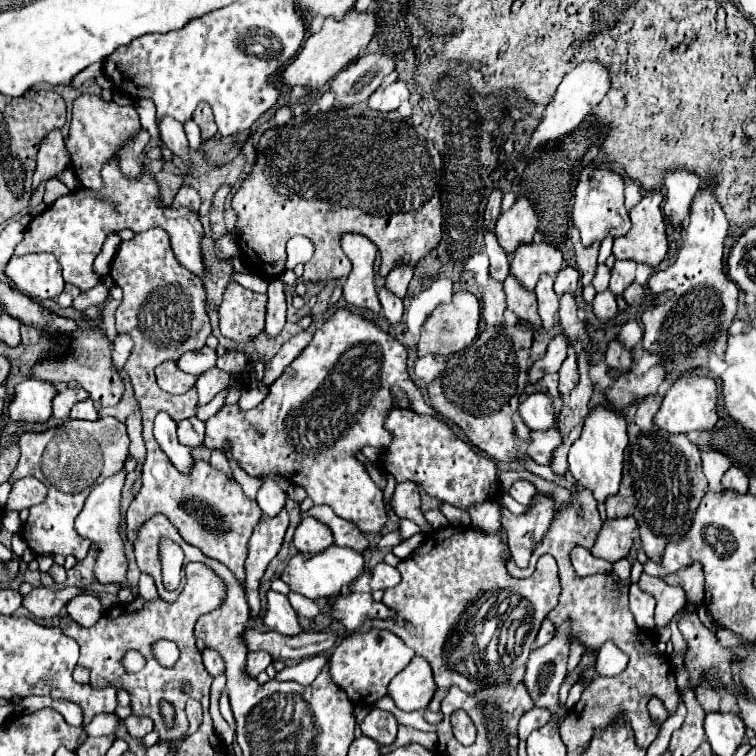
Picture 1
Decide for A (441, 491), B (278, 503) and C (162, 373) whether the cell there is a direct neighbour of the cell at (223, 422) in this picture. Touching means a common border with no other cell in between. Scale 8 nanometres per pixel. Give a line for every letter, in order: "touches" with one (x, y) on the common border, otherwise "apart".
A: touches (388, 429)
B: touches (269, 473)
C: apart

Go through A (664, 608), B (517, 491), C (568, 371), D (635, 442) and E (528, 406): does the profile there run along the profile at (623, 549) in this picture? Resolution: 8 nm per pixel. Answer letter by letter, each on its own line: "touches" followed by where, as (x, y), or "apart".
A: apart
B: apart
C: apart
D: touches (623, 517)
E: apart

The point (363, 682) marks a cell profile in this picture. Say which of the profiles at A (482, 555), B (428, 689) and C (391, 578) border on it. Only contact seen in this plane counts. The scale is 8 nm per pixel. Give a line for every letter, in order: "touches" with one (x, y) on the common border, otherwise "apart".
A: touches (394, 633)
B: touches (397, 675)
C: apart

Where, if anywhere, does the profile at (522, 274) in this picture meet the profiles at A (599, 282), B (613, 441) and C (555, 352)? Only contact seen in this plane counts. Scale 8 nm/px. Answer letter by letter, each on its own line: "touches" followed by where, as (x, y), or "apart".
A: apart
B: apart
C: apart

